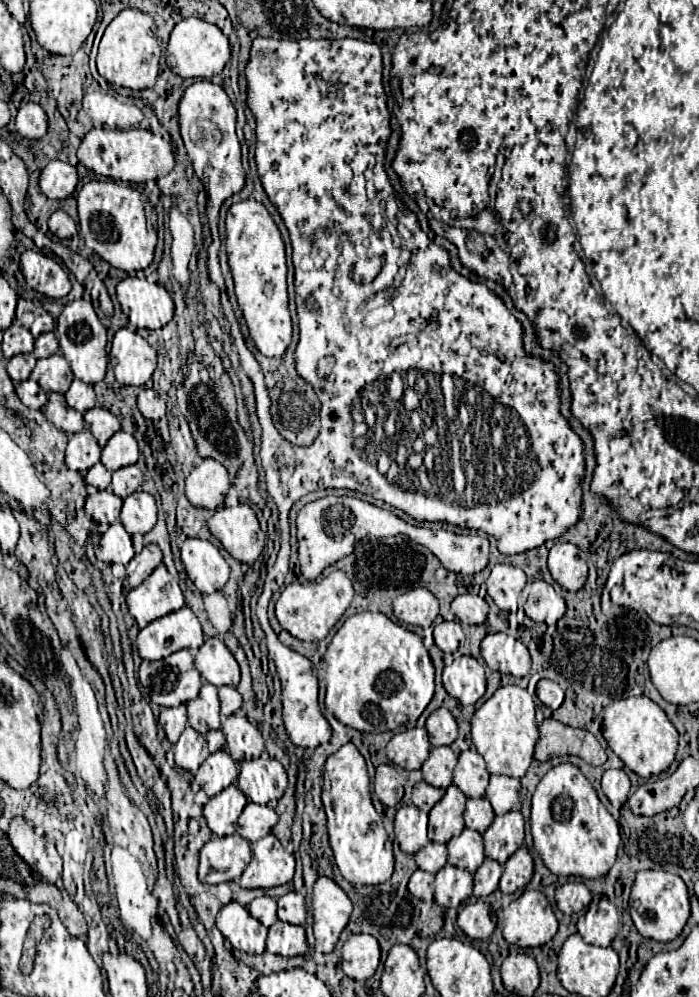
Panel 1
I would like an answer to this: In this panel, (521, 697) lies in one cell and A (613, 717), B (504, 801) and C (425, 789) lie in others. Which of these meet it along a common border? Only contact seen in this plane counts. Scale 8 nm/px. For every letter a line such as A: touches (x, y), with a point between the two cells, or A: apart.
A: apart
B: touches (506, 775)
C: apart

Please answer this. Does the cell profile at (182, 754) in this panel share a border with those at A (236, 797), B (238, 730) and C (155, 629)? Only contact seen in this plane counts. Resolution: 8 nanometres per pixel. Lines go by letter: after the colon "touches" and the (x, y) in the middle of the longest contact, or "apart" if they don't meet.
A: apart
B: apart
C: apart

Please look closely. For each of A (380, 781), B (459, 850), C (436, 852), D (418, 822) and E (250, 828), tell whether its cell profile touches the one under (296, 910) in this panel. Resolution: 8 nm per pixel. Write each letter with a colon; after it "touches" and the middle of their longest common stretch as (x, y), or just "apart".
A: apart
B: apart
C: apart
D: apart
E: apart

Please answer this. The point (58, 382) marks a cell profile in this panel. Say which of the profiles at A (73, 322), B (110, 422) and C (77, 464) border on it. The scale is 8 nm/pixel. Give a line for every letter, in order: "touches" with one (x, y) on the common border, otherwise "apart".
A: touches (68, 363)
B: apart
C: apart

